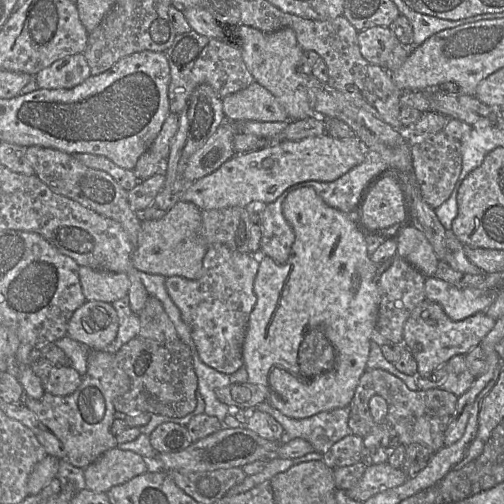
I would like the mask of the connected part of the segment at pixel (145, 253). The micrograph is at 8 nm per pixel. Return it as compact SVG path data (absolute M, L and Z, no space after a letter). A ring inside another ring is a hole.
M178 201L162 218L142 220L131 265L138 271L164 277L180 276L195 280L201 276L208 245L204 239L201 210L192 202Z

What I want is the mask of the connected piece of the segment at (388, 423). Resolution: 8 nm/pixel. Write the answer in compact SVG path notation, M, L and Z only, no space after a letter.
M366 369L350 403L348 418L352 434L362 438L368 435L375 425L369 408L373 395L380 395L387 402L388 411L382 424L391 436L391 450L398 444L407 446L412 443L425 445L434 453L445 447L444 435L456 410L456 395L439 388L412 391L401 379L388 371Z

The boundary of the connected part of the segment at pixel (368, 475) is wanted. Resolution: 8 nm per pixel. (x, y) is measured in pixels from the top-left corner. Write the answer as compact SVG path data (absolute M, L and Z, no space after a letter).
M388 463L367 466L362 478L346 494L353 500L364 503L370 497L402 485L408 477L402 469L395 469Z

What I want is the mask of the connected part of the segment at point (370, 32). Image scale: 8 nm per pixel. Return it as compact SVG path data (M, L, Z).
M374 26L358 32L361 55L370 63L385 68L385 64L397 46L401 45L389 27Z

